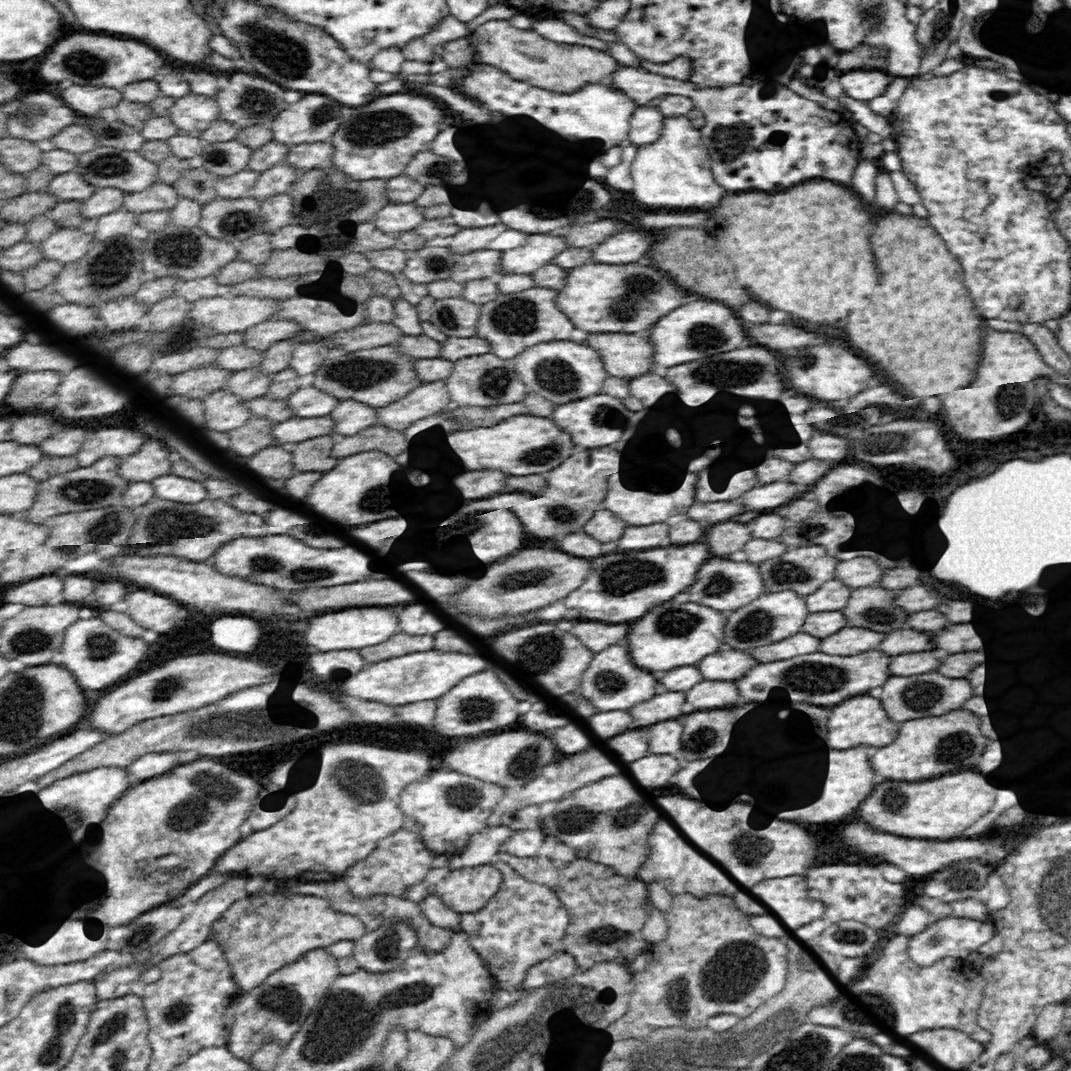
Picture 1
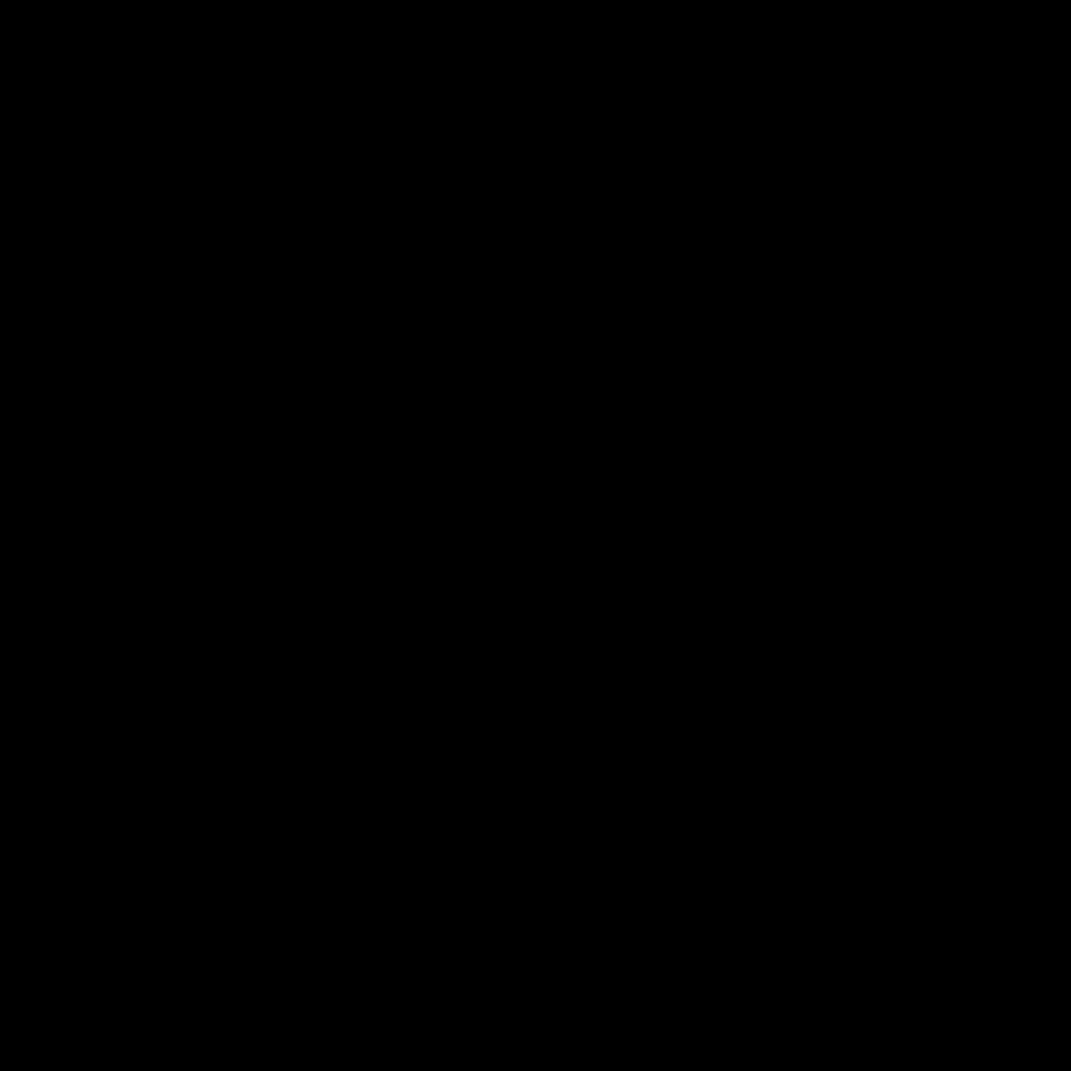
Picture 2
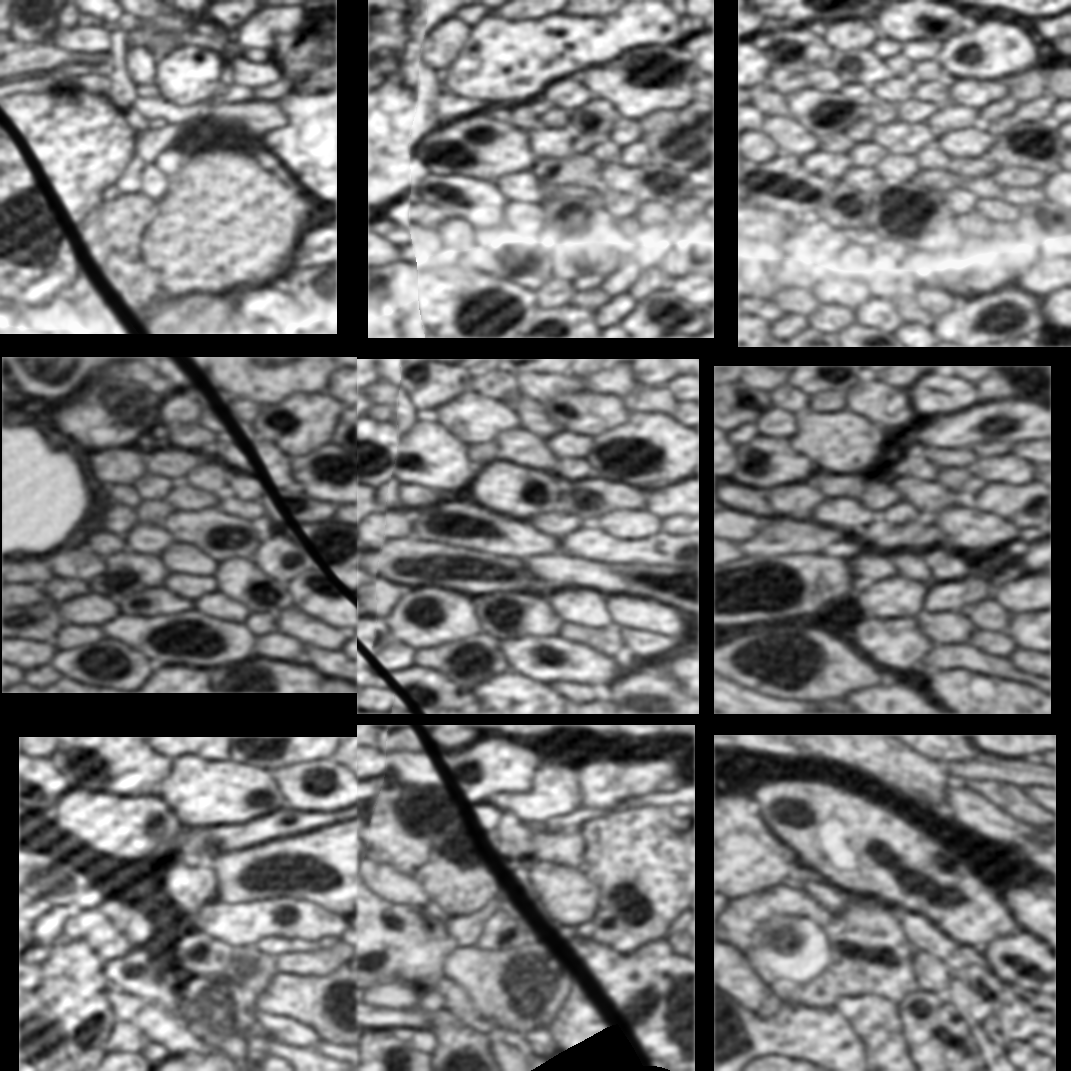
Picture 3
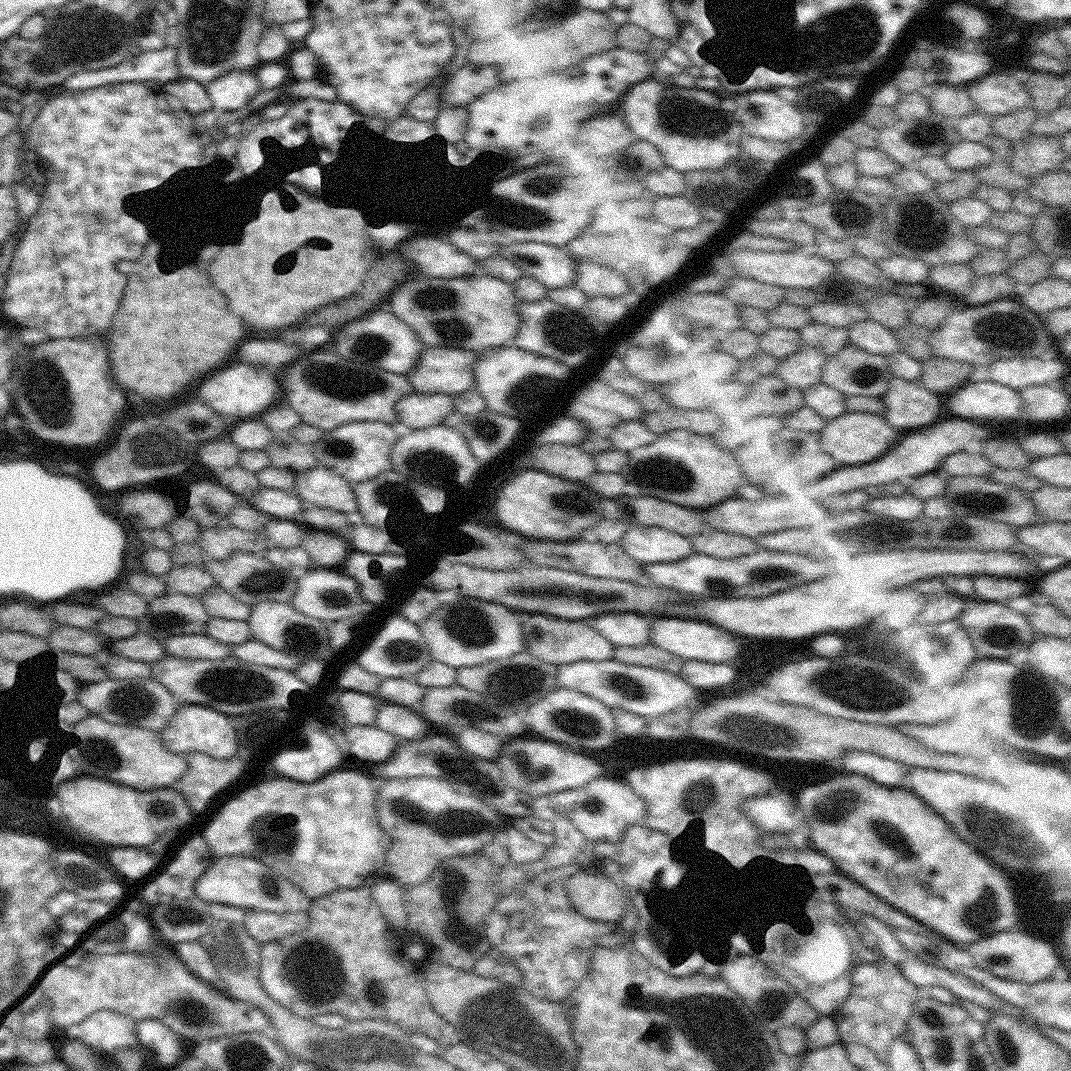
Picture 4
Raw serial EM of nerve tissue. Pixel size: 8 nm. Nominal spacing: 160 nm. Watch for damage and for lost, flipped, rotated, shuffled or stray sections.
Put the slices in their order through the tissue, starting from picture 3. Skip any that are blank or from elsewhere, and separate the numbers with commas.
3, 4, 1

